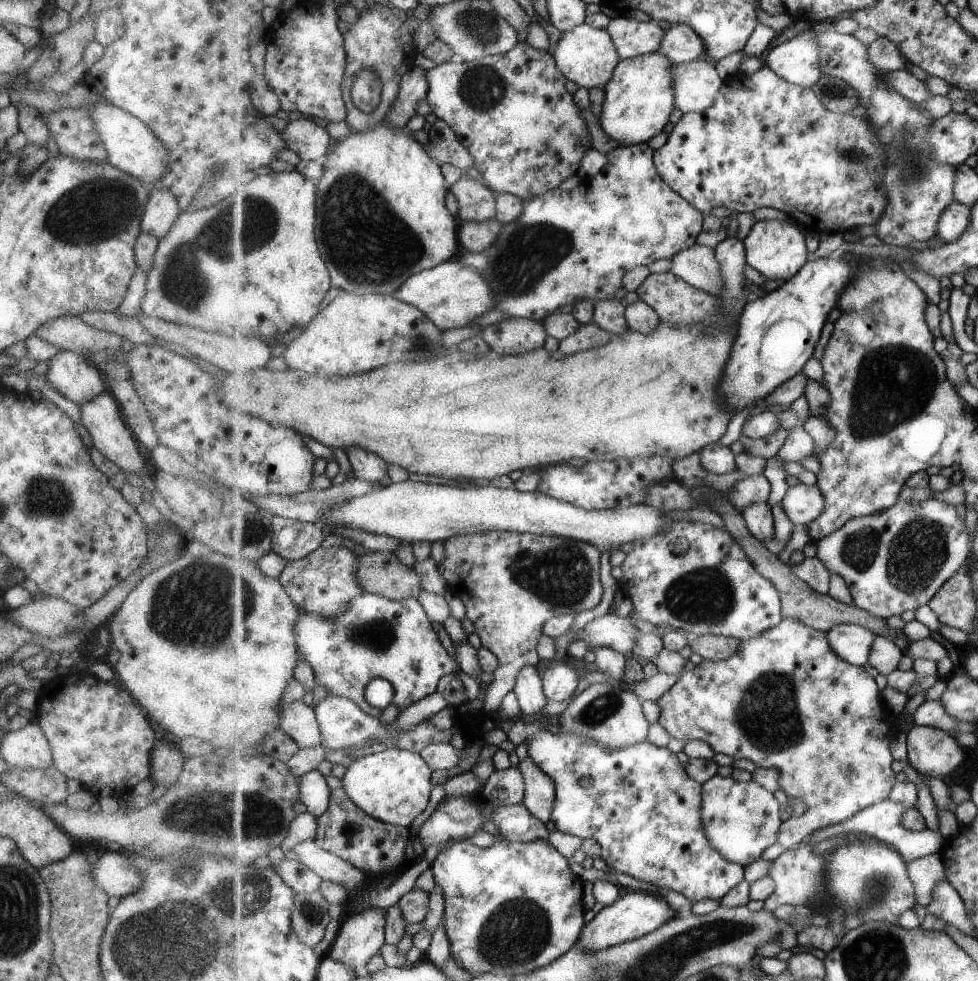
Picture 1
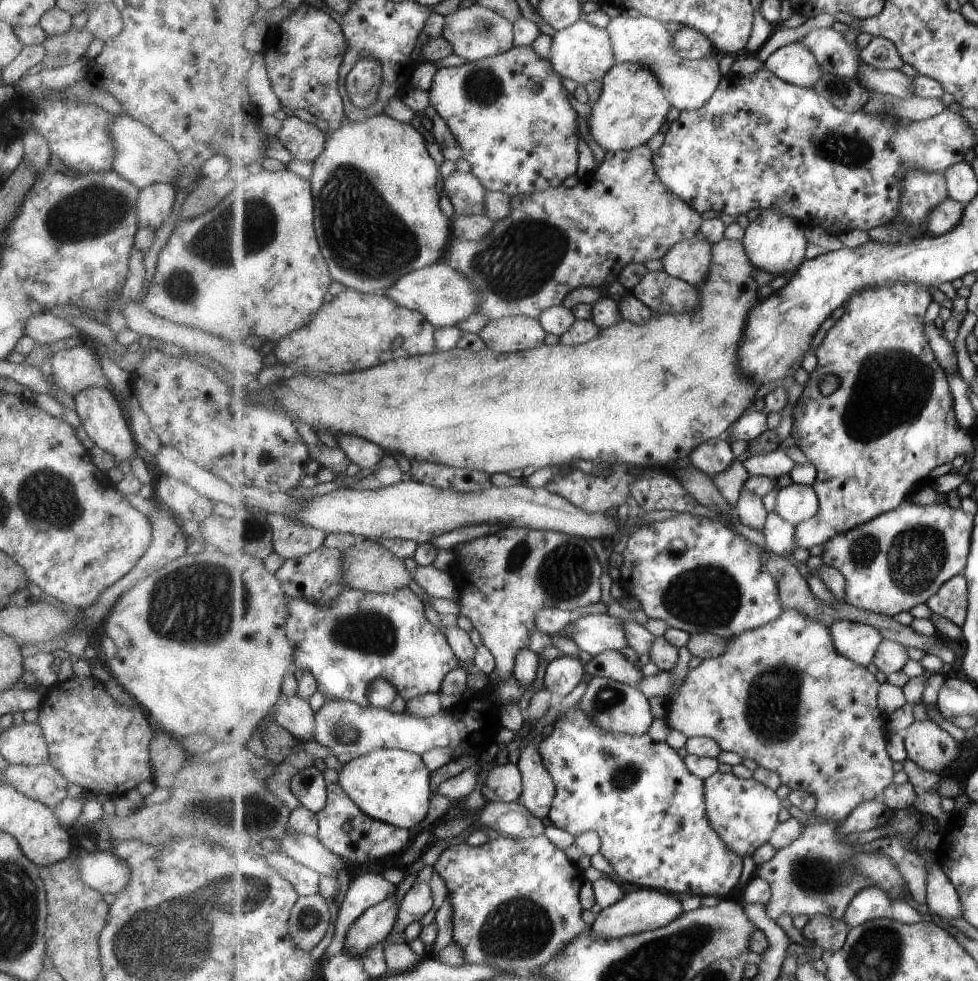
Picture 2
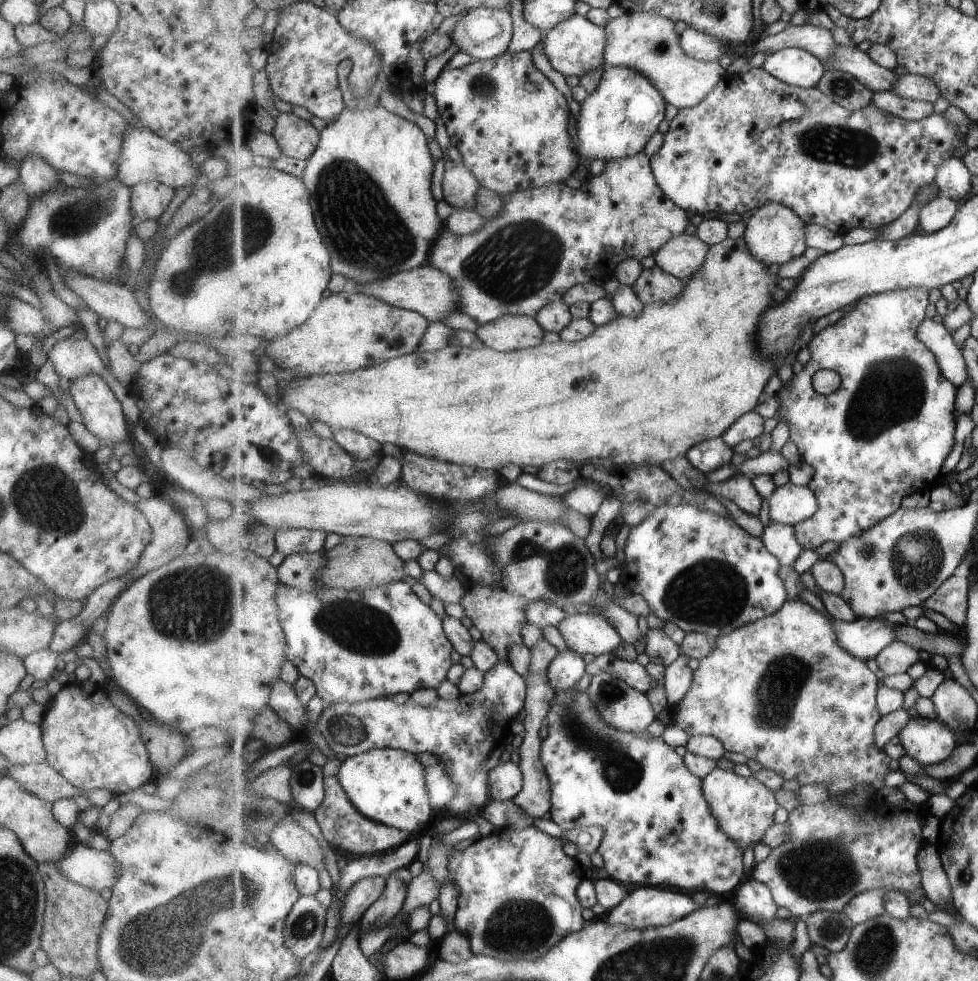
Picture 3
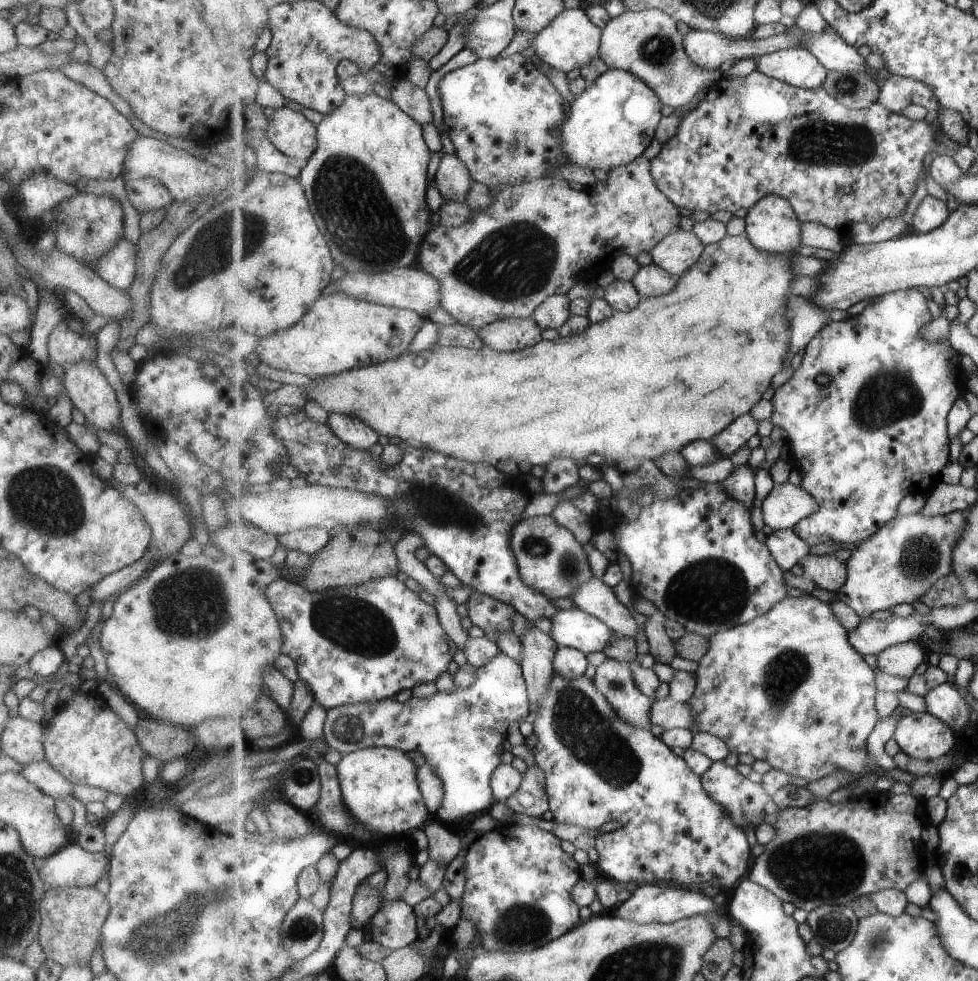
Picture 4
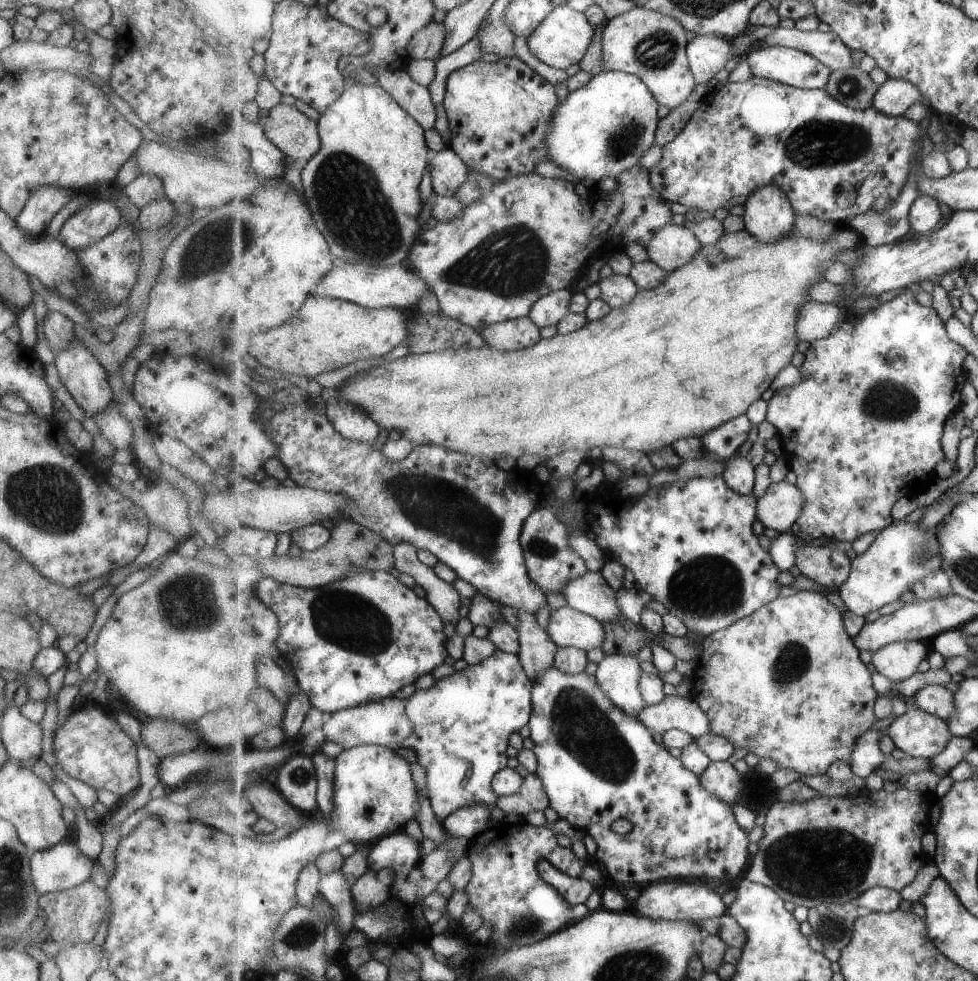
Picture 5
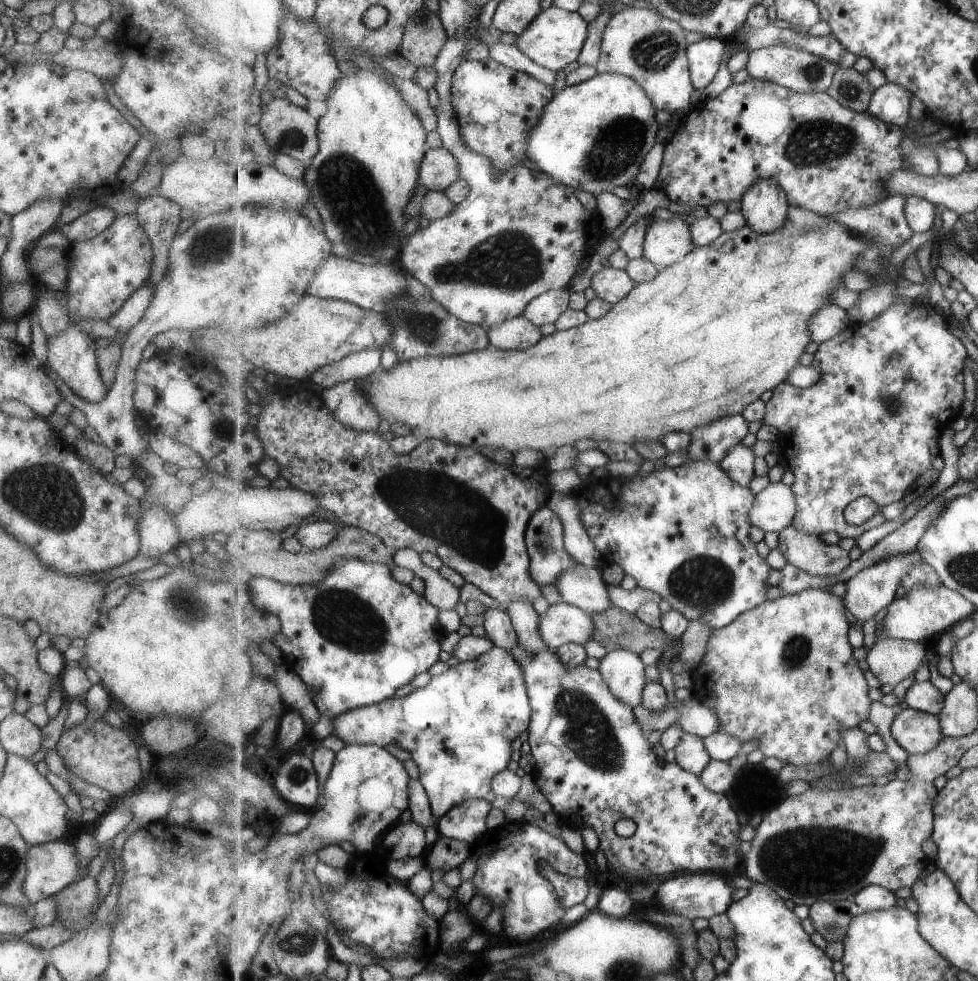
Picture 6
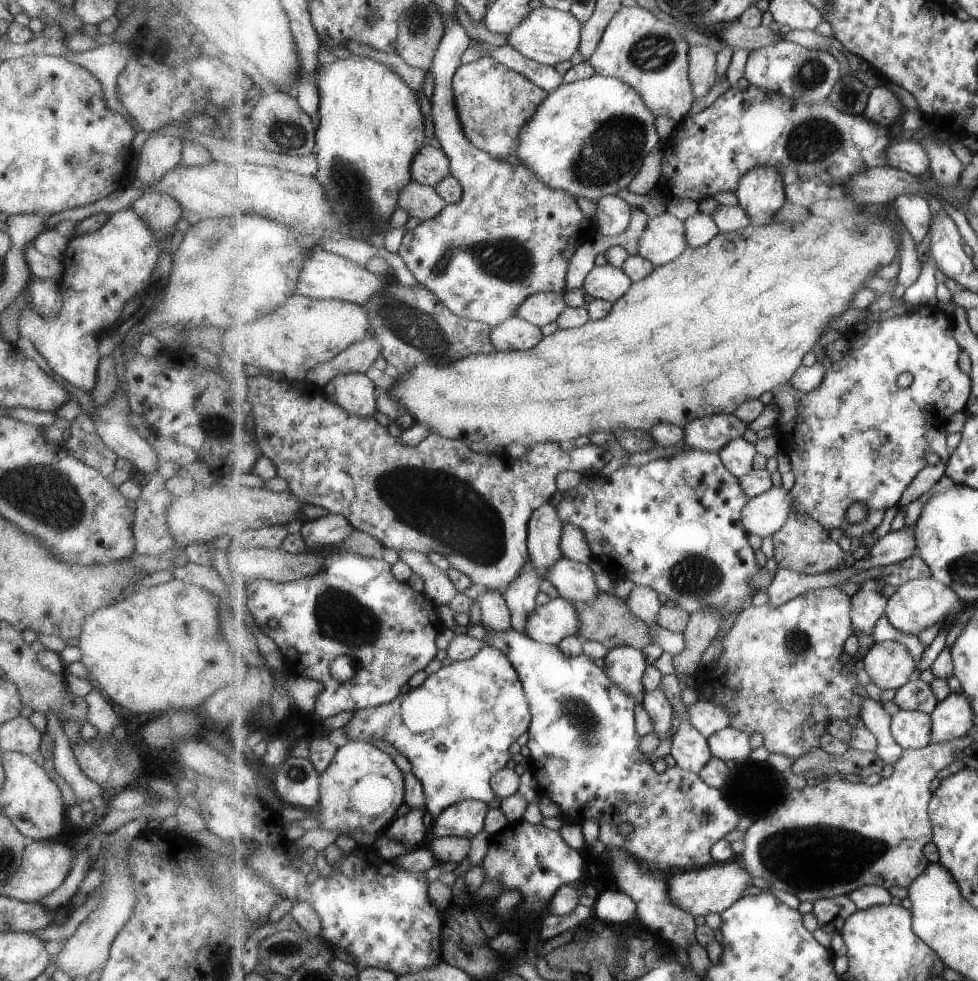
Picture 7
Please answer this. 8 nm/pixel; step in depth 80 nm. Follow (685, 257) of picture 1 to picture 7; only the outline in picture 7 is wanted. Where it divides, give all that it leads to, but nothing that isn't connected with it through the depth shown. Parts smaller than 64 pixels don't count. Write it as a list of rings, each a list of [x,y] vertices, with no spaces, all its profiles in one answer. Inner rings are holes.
[[[664,212],[649,219],[638,254],[660,267],[680,257],[689,247],[686,221]]]

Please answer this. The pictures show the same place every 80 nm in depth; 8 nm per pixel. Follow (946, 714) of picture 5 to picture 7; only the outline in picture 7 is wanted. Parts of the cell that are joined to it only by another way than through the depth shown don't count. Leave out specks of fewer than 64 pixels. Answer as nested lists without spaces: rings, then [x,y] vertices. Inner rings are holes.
[[[917,679],[916,681],[909,681],[903,685],[893,699],[901,709],[908,711],[921,711],[922,713],[932,712],[938,707],[940,703],[931,688],[931,684]]]

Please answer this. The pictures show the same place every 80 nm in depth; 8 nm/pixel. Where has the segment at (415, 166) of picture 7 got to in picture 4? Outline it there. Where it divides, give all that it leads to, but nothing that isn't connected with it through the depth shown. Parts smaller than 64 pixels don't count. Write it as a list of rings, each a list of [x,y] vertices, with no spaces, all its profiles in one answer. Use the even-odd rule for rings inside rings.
[[[443,154],[435,174],[437,188],[445,202],[465,203],[472,190],[472,174],[456,154]]]

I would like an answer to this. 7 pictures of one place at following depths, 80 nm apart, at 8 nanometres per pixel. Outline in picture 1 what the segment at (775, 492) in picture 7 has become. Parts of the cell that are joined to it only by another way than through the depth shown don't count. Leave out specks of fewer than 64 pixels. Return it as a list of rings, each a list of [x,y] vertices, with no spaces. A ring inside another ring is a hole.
[[[799,483],[788,490],[781,504],[789,518],[801,527],[821,516],[826,507],[826,498],[819,485]]]

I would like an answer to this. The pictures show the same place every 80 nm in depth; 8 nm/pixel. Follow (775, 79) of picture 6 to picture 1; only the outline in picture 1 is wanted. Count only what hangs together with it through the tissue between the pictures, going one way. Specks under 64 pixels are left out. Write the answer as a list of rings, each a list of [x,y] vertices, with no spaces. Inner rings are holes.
[[[805,31],[771,48],[764,57],[764,64],[789,82],[812,87],[823,73],[816,34]]]

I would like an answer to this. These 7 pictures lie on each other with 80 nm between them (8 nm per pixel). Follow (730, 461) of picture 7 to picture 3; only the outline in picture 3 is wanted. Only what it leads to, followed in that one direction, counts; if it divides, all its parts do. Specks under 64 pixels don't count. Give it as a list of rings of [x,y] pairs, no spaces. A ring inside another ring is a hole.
[[[733,475],[726,481],[709,484],[708,488],[716,496],[734,500],[747,514],[757,516],[761,512],[763,497],[747,475]]]

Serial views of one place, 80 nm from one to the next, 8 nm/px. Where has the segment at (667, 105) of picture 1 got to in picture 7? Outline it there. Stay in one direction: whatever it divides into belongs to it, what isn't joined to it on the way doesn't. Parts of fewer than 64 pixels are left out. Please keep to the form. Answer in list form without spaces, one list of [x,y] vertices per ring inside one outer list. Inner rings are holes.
[[[595,73],[591,78],[564,83],[551,92],[533,117],[520,132],[520,144],[515,153],[530,171],[547,186],[562,190],[577,198],[600,201],[604,196],[615,195],[628,188],[644,165],[646,156],[661,144],[656,128],[656,115],[645,99],[622,78]]]

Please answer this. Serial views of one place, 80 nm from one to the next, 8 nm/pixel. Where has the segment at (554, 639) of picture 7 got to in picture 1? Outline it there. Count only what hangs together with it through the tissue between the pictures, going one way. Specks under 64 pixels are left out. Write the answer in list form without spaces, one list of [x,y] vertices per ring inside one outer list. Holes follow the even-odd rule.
[[[613,613],[589,621],[582,629],[581,639],[595,650],[611,647],[616,651],[631,654],[636,645],[639,628],[636,628],[627,616],[616,616]]]

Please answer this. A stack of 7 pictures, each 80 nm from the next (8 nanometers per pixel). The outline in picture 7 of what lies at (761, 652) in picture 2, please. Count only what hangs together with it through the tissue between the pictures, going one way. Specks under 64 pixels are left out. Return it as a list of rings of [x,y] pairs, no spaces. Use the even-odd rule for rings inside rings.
[[[839,586],[827,587],[824,589],[810,590],[809,592],[800,594],[789,602],[783,603],[779,607],[773,607],[769,604],[751,605],[743,608],[736,617],[733,626],[724,638],[724,651],[722,657],[712,670],[698,670],[695,674],[695,687],[697,692],[709,691],[716,695],[711,695],[708,700],[714,702],[717,706],[725,707],[731,714],[731,727],[735,727],[740,731],[746,732],[748,735],[760,733],[763,736],[763,745],[769,753],[779,753],[794,758],[796,761],[800,759],[806,752],[814,748],[820,748],[821,737],[827,734],[827,726],[833,719],[849,718],[849,716],[860,716],[863,710],[863,697],[857,693],[860,680],[858,679],[855,670],[846,671],[848,664],[852,661],[843,660],[843,654],[847,653],[845,650],[848,638],[854,633],[854,624],[852,621],[852,600],[853,597],[841,591]]]

